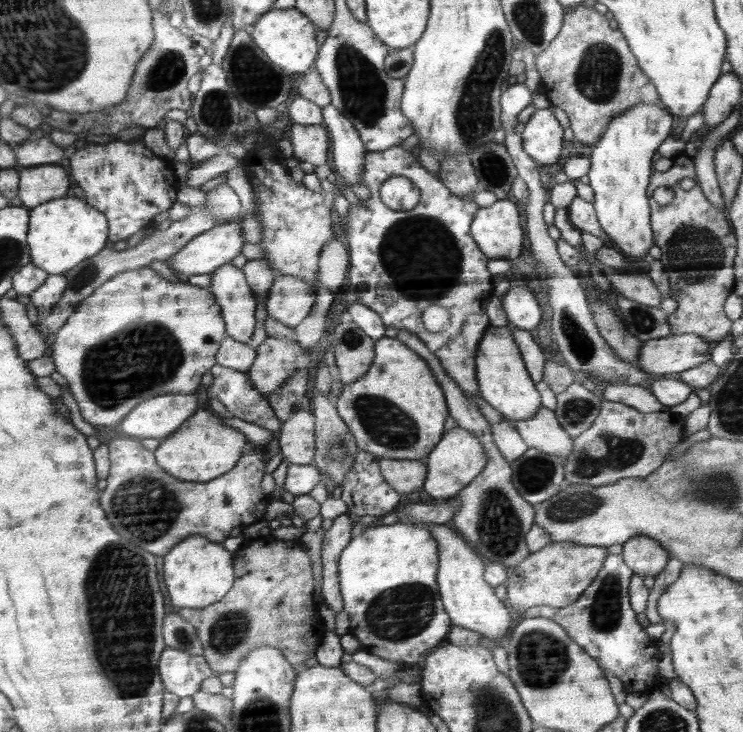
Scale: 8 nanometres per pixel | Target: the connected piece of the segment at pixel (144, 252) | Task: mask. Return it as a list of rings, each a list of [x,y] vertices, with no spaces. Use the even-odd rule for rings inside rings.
[[[186,186],[180,193],[180,202],[190,206],[190,214],[181,221],[173,221],[169,229],[157,229],[149,236],[138,243],[135,247],[126,248],[124,251],[116,251],[115,248],[108,248],[102,251],[97,257],[89,258],[88,261],[82,262],[81,265],[69,270],[65,275],[68,277],[68,290],[66,296],[54,308],[54,312],[50,316],[39,317],[38,329],[43,332],[43,336],[47,337],[48,333],[56,333],[69,323],[69,318],[72,318],[78,310],[78,306],[84,302],[85,298],[90,298],[98,288],[104,286],[109,280],[113,280],[114,276],[128,272],[128,270],[138,270],[138,268],[146,268],[156,260],[168,260],[178,252],[182,251],[182,247],[190,242],[194,237],[214,228],[217,221],[210,216],[210,212],[203,208],[205,200],[205,192],[200,189],[201,186]]]

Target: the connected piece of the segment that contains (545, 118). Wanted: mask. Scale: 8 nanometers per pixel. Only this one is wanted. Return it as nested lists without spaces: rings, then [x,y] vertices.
[[[549,108],[538,109],[524,124],[522,148],[540,164],[554,164],[560,158],[562,128]]]

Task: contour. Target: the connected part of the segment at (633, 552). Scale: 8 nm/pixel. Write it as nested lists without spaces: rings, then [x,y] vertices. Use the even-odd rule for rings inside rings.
[[[647,537],[630,538],[622,550],[625,563],[642,577],[658,577],[666,570],[671,557],[661,544]]]

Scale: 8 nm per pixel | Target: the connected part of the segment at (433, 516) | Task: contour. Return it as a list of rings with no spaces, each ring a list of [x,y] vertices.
[[[456,496],[448,498],[443,503],[426,504],[422,502],[410,503],[405,501],[398,509],[400,522],[409,522],[409,524],[449,524],[454,514],[460,508],[460,499]]]

